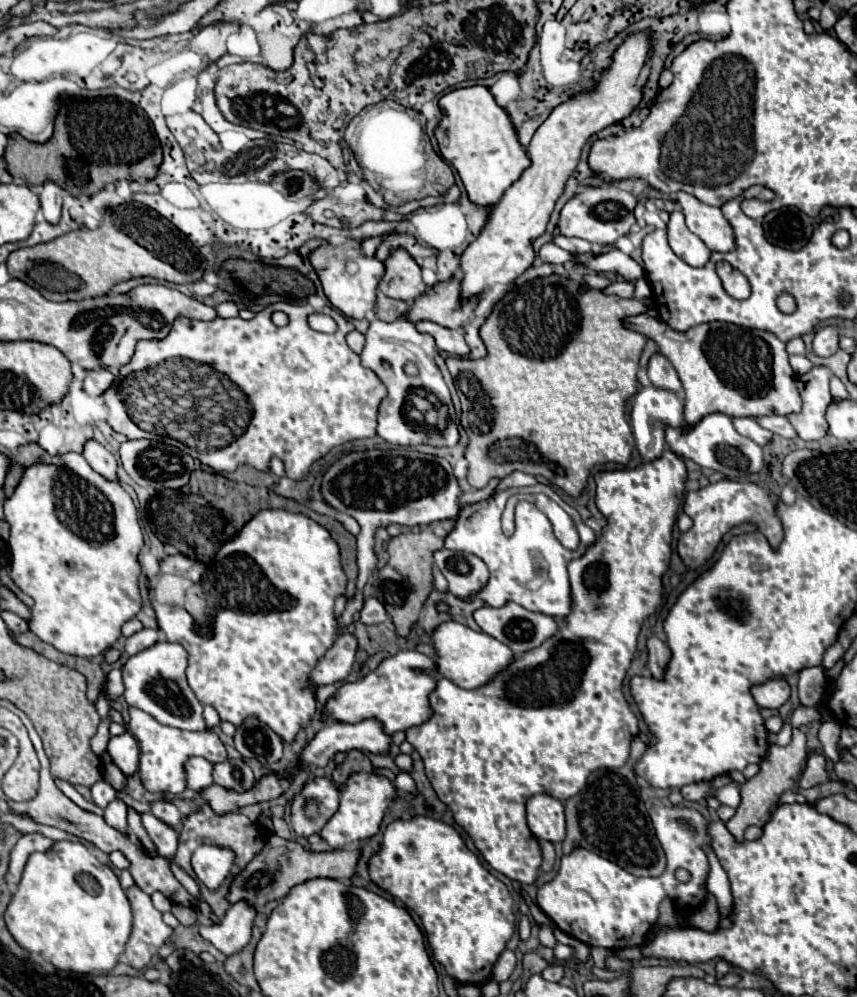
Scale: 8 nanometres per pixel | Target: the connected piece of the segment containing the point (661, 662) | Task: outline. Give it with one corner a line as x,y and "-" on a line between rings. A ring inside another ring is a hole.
650,636
648,642
646,642
646,648
648,648
648,668
650,668
652,676
654,678
662,678
664,668
666,668
668,658
670,658
668,646
660,638

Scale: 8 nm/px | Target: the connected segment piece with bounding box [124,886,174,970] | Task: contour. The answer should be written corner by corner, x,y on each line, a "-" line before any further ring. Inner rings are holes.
138,886
128,888
126,896
132,904
134,928
126,944
124,956
134,970
142,970
154,958
158,958
160,946
172,936
174,930
168,924
164,924
162,914
152,906
150,896
144,894

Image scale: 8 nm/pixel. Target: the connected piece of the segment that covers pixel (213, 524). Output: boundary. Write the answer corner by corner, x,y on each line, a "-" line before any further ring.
194,472
190,482
184,488
180,488
180,490
162,488
162,490
158,490
156,496
152,496
146,504
146,518
150,520
152,530
156,532
156,536
160,540
170,542
170,544
190,546
198,560
208,562
216,554
216,550
222,546
222,542
226,542
230,536
234,536
262,508
284,508
290,512
300,512
300,514
306,514
308,518
320,522
322,526
326,526
328,532
332,534
332,538
340,544
342,568
348,576
346,596
348,598
354,596
354,584
358,578
356,536
352,536
338,520
334,520
330,516
322,516
322,514
310,510
308,506
304,506
296,500
276,496
274,492
270,492
266,488
254,488
248,484
238,484
238,482
232,482
232,480
228,480
220,474
212,474
212,472

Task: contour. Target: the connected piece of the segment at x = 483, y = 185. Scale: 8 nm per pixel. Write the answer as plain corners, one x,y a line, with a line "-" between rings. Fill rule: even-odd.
480,84
452,90
444,94
438,104
442,110
442,120
438,122
434,134
442,158
458,170
474,204
494,206
502,198
504,190
512,186
530,166
530,158
518,140
512,118
498,106
492,92

